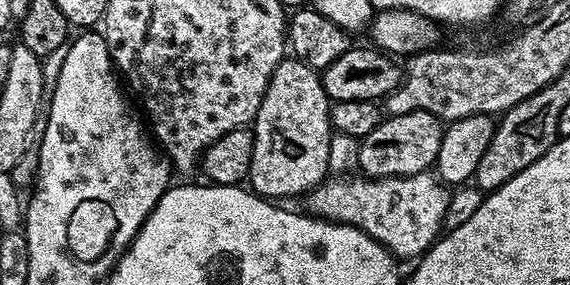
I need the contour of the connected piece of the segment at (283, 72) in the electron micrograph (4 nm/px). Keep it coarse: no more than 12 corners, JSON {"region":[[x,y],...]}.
{"region":[[294,58],[253,121],[250,191],[302,197],[328,179],[332,101]]}

